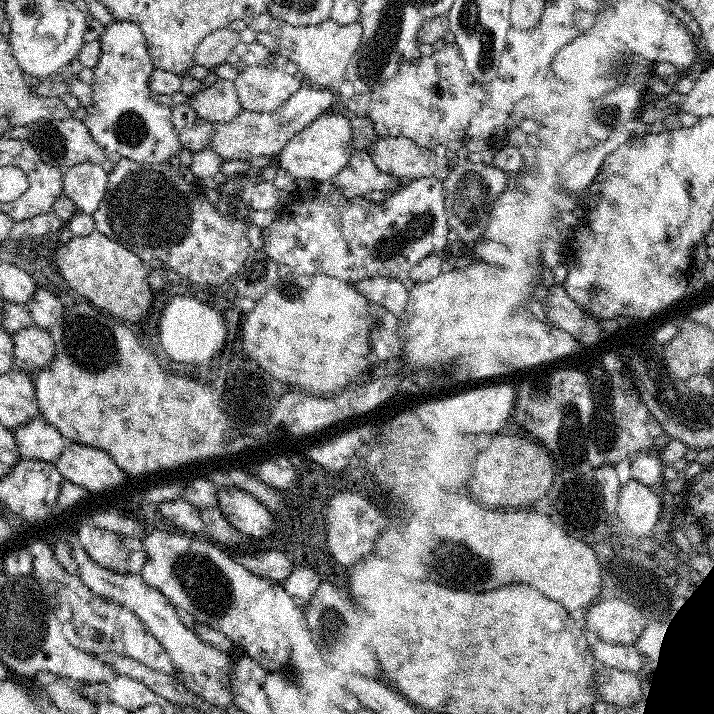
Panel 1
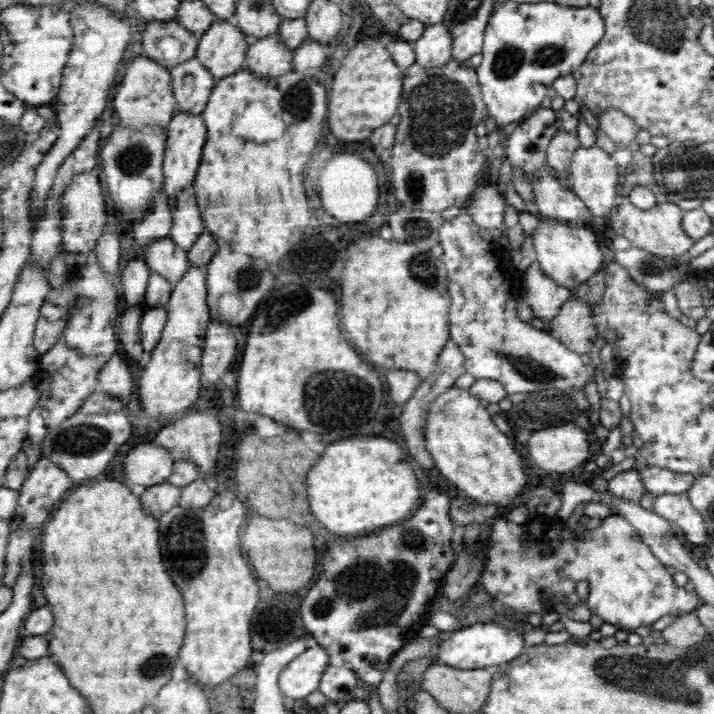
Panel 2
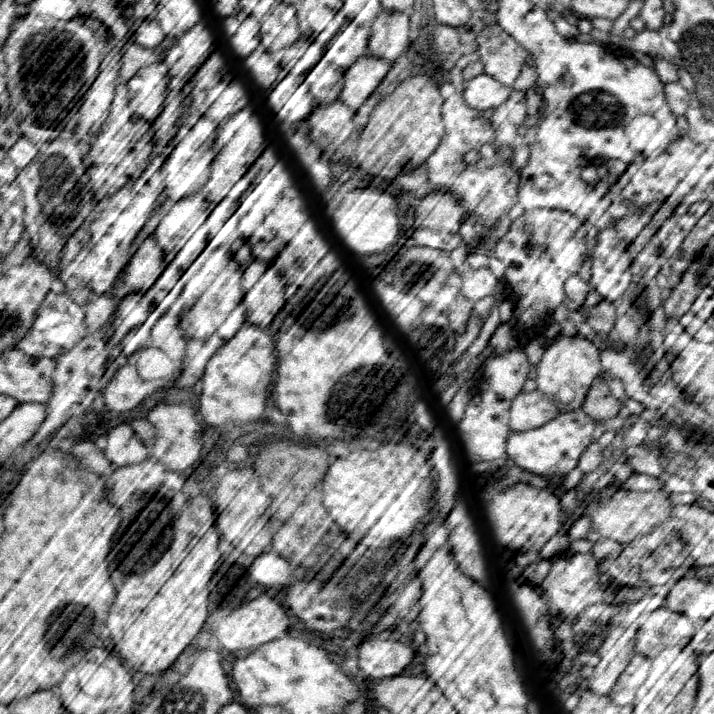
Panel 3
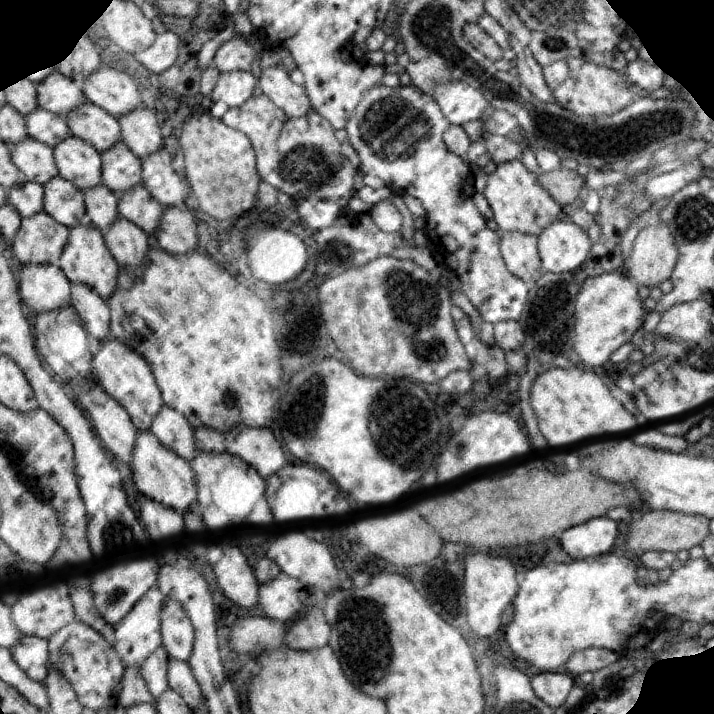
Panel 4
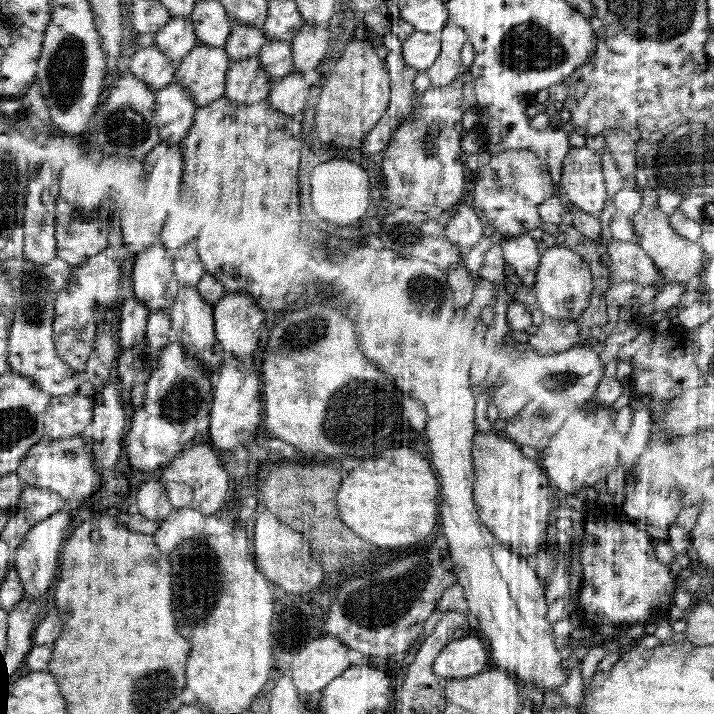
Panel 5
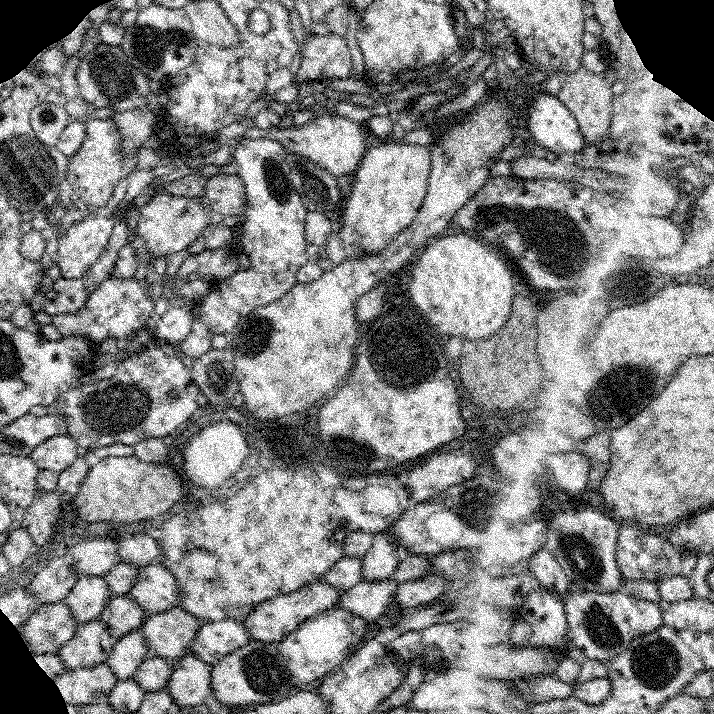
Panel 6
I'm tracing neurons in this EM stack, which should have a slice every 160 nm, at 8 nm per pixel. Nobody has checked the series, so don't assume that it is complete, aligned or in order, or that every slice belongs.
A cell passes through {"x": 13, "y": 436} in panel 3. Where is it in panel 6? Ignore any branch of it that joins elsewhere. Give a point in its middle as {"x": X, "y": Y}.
{"x": 696, "y": 534}

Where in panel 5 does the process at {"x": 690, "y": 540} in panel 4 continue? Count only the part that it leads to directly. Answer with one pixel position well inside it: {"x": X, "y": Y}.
{"x": 495, "y": 700}

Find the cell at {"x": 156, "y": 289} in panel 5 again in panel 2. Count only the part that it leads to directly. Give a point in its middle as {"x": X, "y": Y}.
{"x": 158, "y": 224}

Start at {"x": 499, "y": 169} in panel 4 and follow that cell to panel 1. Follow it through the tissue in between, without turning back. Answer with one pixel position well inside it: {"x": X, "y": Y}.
{"x": 324, "y": 147}

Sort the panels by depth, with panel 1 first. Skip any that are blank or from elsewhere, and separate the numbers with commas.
1, 2, 6, 5, 3, 4

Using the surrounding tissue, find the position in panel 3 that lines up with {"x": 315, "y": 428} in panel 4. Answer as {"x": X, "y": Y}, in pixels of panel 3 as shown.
{"x": 310, "y": 344}

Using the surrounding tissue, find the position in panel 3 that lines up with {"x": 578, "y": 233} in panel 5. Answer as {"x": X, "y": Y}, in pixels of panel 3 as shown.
{"x": 596, "y": 308}

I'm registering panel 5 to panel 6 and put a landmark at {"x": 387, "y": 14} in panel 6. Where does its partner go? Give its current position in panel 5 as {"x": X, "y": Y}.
{"x": 655, "y": 567}

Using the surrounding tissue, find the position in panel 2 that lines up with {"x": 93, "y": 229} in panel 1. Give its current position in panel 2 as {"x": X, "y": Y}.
{"x": 401, "y": 60}

